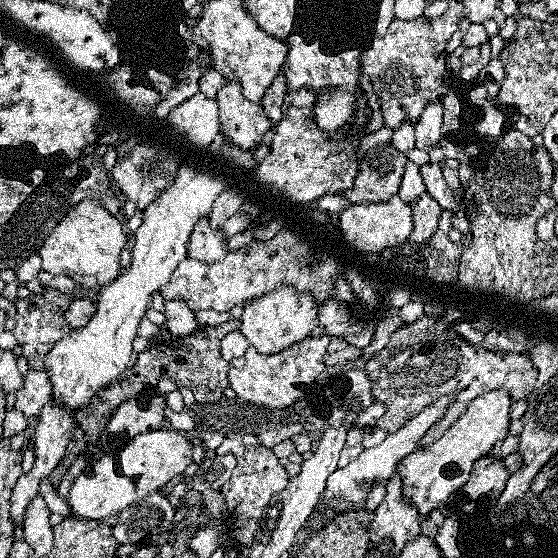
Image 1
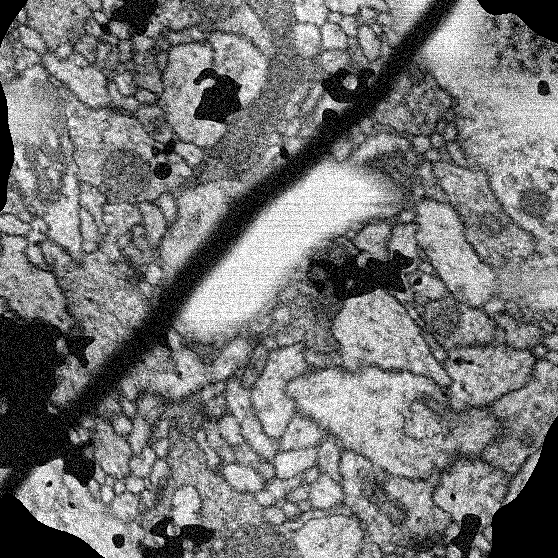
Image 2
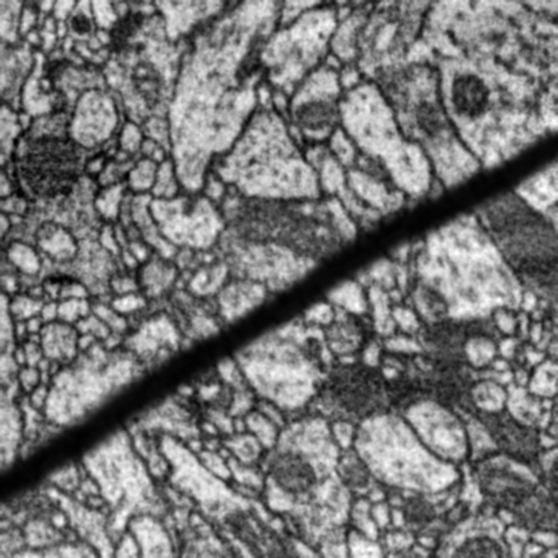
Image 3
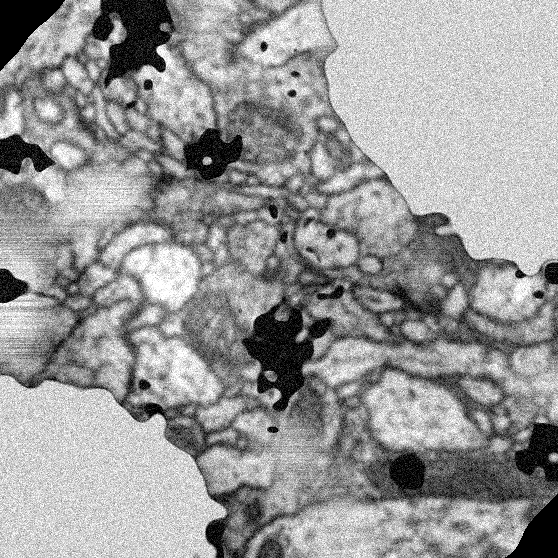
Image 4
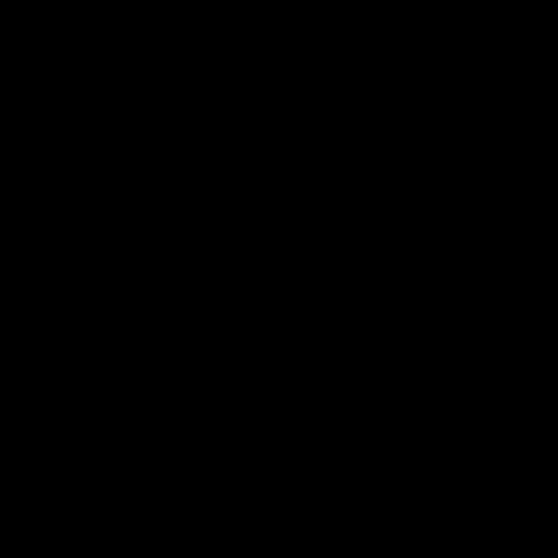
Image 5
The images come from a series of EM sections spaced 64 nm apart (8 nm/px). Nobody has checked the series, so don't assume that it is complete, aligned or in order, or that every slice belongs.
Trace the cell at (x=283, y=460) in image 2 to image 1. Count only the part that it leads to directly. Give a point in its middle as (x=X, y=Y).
(x=412, y=185)

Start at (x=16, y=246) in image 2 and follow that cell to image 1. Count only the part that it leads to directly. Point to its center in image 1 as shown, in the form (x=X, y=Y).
(x=432, y=473)

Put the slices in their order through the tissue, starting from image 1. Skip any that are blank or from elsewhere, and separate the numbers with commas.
1, 4, 3, 2

